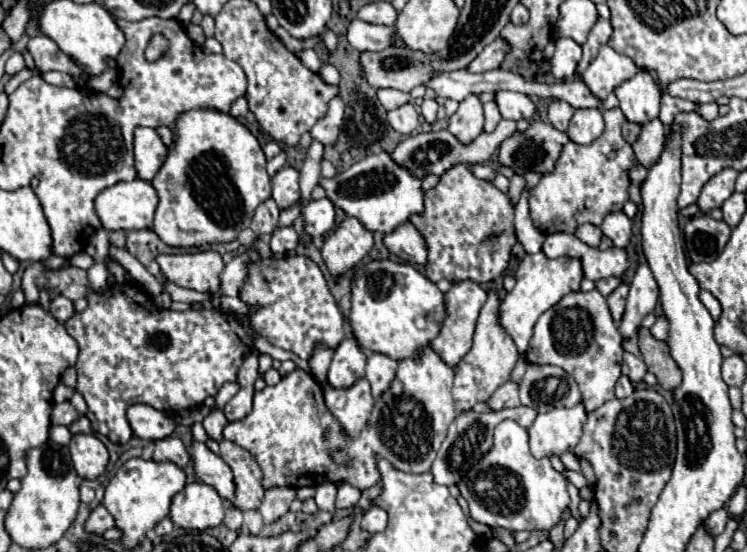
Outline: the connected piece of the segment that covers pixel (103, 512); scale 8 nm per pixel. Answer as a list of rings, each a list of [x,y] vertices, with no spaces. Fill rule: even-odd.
[[[97,506],[97,508],[91,512],[91,516],[85,520],[85,532],[101,536],[105,530],[113,528],[113,524],[115,524],[115,522],[113,522],[113,516],[107,512],[107,508]]]

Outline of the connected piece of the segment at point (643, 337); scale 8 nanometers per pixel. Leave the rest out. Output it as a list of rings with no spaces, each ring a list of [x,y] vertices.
[[[639,328],[639,350],[649,372],[659,380],[659,386],[665,390],[675,390],[681,384],[681,372],[675,360],[669,354],[667,342],[659,342],[651,336],[647,328]]]

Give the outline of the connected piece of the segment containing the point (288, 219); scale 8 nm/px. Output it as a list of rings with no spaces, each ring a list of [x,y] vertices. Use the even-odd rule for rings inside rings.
[[[295,204],[295,206],[291,206],[291,208],[287,208],[287,210],[281,212],[279,226],[281,226],[281,228],[283,228],[283,226],[291,226],[297,216],[299,216],[299,204]]]

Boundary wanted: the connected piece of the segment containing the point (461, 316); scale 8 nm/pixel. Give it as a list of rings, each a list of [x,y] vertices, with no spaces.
[[[471,280],[465,282],[457,282],[451,286],[451,290],[445,294],[445,304],[447,304],[447,318],[443,322],[441,334],[431,342],[431,348],[449,364],[455,366],[469,350],[471,350],[471,340],[473,340],[473,332],[475,332],[475,322],[479,316],[481,306],[487,300],[487,292]]]

